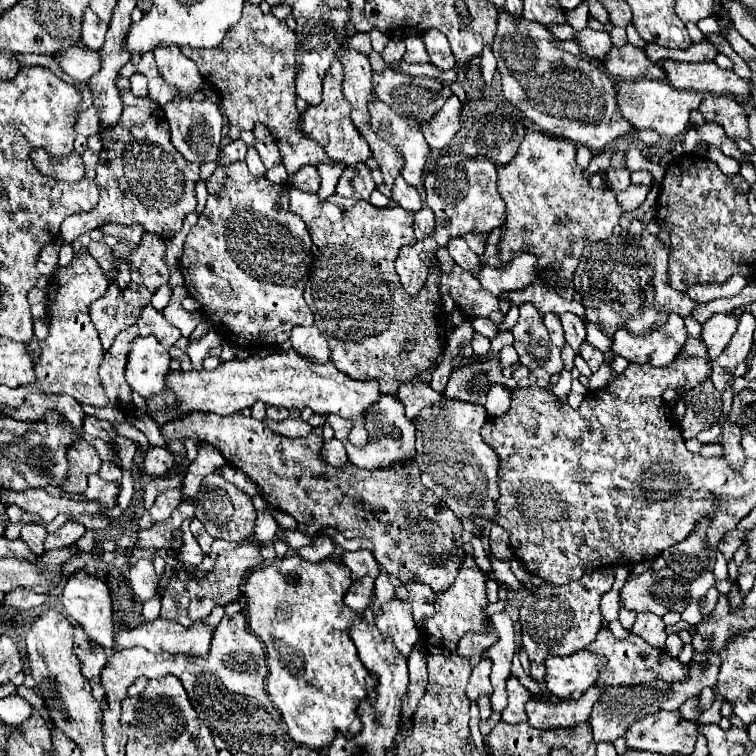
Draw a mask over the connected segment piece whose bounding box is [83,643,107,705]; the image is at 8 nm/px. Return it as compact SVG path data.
M97 643L91 647L91 651L89 651L87 655L83 655L83 675L91 681L95 699L97 699L101 705L105 705L105 691L103 691L103 687L101 687L101 683L99 683L99 673L101 673L101 669L105 667L105 663L107 663L107 653L105 653L105 649L103 649L101 645L97 645Z

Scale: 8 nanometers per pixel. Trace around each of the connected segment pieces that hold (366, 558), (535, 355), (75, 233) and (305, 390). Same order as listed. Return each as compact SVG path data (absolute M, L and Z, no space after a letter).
M359 549L355 553L343 553L341 559L349 569L351 569L351 579L361 579L363 575L369 575L371 579L377 579L377 575L381 573L379 563L375 561L373 553L367 549Z
M523 305L519 311L519 321L513 327L513 337L515 337L515 351L519 355L519 363L525 365L527 369L537 369L543 367L545 371L561 373L563 369L563 359L559 349L551 343L547 327L543 325L543 317L535 307Z
M119 79L117 89L119 89L119 97L123 101L123 113L121 113L121 119L117 121L117 125L105 127L105 131L101 131L103 149L99 153L99 161L95 167L97 169L95 185L99 189L99 203L89 213L73 215L71 219L63 221L61 237L67 243L77 241L81 235L87 235L89 231L97 229L99 223L107 223L107 221L121 223L121 225L141 225L145 231L157 233L159 237L169 241L181 231L183 219L197 207L195 183L199 179L199 165L187 163L187 159L183 159L183 155L179 155L179 151L175 151L175 147L171 145L171 131L167 127L163 109L157 103L153 103L151 99L135 97L129 89L129 79Z
M295 349L275 353L275 355L251 355L245 361L233 359L229 363L221 363L217 369L207 371L189 371L189 373L169 373L165 389L173 389L177 393L177 403L181 409L165 407L165 391L163 395L153 395L147 399L149 415L159 423L165 425L167 421L173 421L177 417L185 417L189 411L211 411L217 415L233 415L241 409L253 407L257 401L269 405L281 405L287 409L313 409L315 413L335 413L343 419L353 421L353 439L351 443L357 447L363 447L369 441L369 433L365 431L365 411L377 403L377 399L383 395L379 389L379 383L375 379L369 381L357 381L349 375L341 373L333 361L317 363L309 361L305 355L297 353Z

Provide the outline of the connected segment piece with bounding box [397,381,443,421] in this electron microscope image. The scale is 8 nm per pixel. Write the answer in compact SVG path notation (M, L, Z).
M419 381L401 383L397 397L405 405L405 415L411 421L417 419L417 415L421 413L423 407L431 407L431 405L443 401L443 395L441 393L433 391L429 385L419 383Z

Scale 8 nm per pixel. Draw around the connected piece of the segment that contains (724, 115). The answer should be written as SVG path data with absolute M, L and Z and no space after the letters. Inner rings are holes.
M705 93L699 111L703 113L703 117L707 121L715 121L715 123L723 125L723 129L725 129L725 133L729 137L733 137L733 139L735 137L749 139L749 131L747 131L747 111L733 97Z

